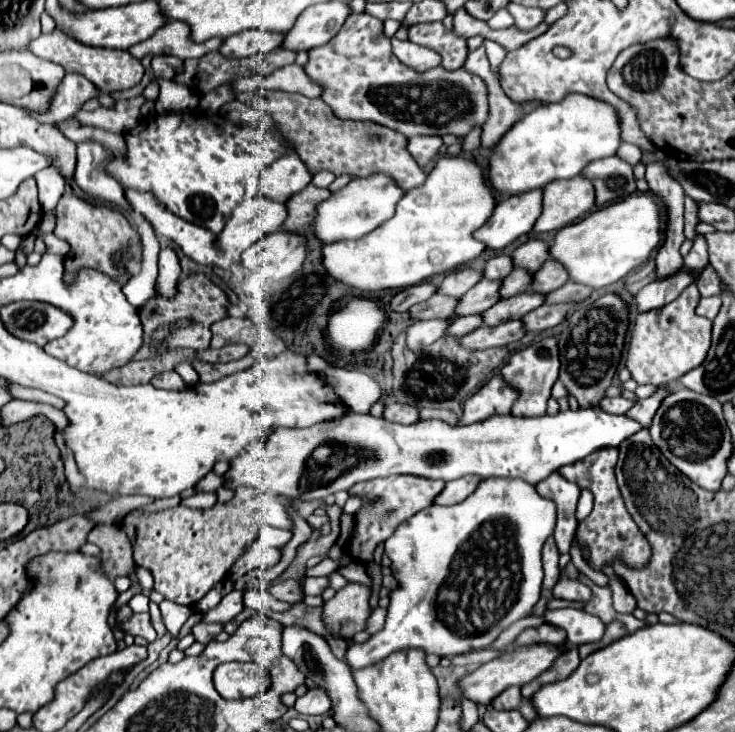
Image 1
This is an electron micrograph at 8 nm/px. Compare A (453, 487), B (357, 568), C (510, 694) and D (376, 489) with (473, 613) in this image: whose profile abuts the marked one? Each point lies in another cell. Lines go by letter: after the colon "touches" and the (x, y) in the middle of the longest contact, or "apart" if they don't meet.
A: touches (461, 501)
B: apart
C: apart
D: touches (407, 519)

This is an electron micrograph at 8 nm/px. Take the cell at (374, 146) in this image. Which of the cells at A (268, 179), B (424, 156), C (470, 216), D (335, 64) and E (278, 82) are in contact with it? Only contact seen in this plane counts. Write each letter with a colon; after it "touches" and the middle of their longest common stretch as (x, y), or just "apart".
A: touches (303, 163)
B: touches (413, 157)
C: touches (419, 185)
D: touches (362, 121)
E: touches (290, 92)

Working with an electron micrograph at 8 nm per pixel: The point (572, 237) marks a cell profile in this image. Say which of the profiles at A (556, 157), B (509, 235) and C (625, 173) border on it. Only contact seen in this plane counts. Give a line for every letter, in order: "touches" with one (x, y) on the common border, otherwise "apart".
A: apart
B: apart
C: touches (615, 201)

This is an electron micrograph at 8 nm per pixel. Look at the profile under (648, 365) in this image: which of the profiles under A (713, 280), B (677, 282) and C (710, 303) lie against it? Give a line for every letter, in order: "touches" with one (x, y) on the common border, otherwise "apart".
A: touches (698, 289)
B: touches (668, 302)
C: touches (701, 315)

